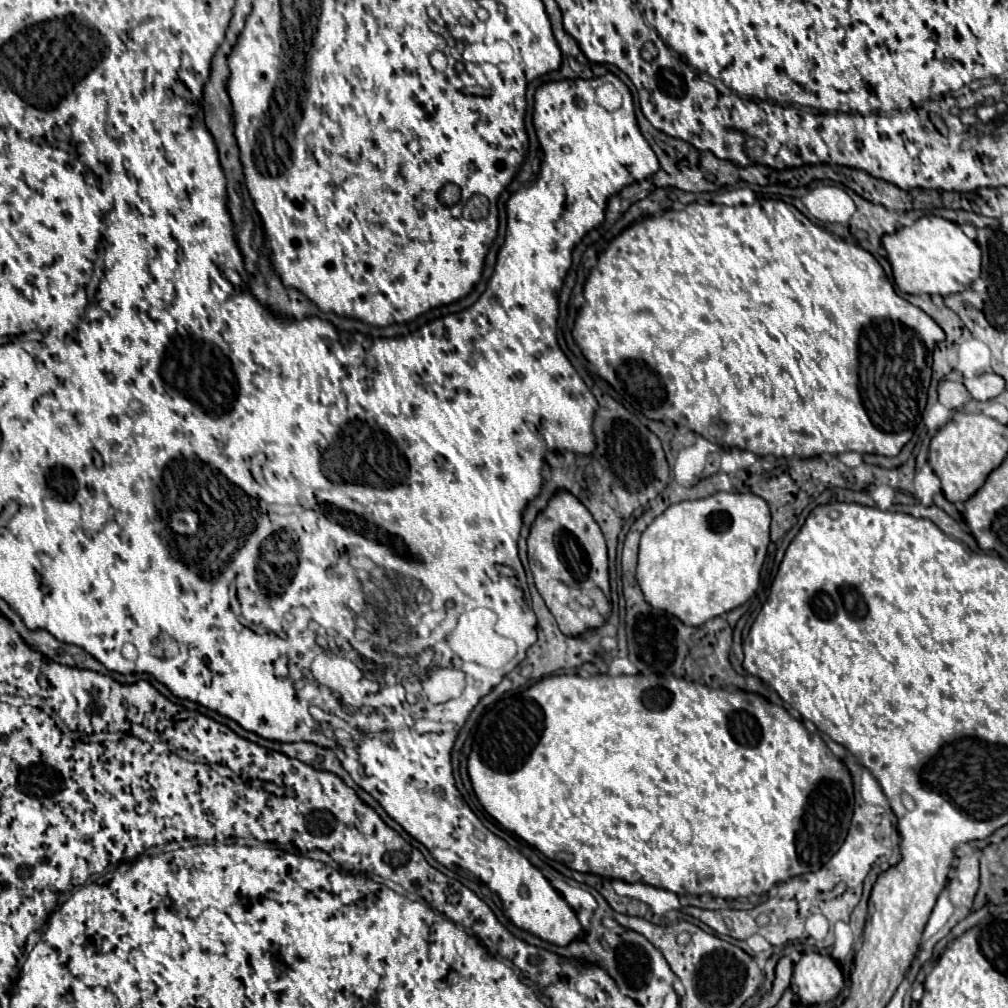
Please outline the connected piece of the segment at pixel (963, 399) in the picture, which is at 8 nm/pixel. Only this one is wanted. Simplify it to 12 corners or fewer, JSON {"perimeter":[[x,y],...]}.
{"perimeter":[[960,381],[938,385],[938,401],[962,409],[970,393]]}

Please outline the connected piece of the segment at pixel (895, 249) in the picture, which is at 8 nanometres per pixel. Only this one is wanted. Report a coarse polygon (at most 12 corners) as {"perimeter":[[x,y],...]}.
{"perimeter":[[924,215],[884,235],[894,283],[944,297],[980,275],[956,223]]}

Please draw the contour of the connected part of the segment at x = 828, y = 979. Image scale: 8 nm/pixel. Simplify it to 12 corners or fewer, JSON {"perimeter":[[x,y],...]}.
{"perimeter":[[804,953],[792,985],[802,1003],[828,1003],[844,987],[830,955]]}

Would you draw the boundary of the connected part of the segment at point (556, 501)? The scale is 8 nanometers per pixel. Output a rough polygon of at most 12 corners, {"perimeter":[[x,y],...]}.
{"perimeter":[[570,491],[534,519],[528,561],[562,633],[604,623],[606,541]]}

